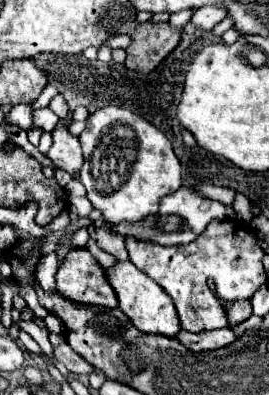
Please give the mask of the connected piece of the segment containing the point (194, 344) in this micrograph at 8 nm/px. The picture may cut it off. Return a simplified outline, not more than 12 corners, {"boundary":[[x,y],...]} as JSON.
{"boundary":[[231,327],[187,333],[179,339],[189,351],[211,351],[233,343]]}

